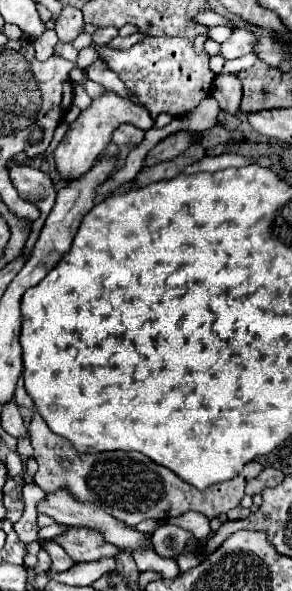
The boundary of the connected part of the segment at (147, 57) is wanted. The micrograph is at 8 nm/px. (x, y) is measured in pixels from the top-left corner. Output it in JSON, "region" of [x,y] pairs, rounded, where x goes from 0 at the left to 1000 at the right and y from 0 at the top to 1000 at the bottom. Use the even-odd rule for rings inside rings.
{"region":[[[503,61],[469,71],[442,85],[380,85],[346,81],[346,98],[366,105],[373,118],[387,118],[449,156],[483,162],[476,169],[531,200],[551,190],[579,190],[599,200],[647,193],[716,156],[729,146],[723,118],[716,118],[716,91],[675,91],[661,85],[661,68],[620,61]]]}

